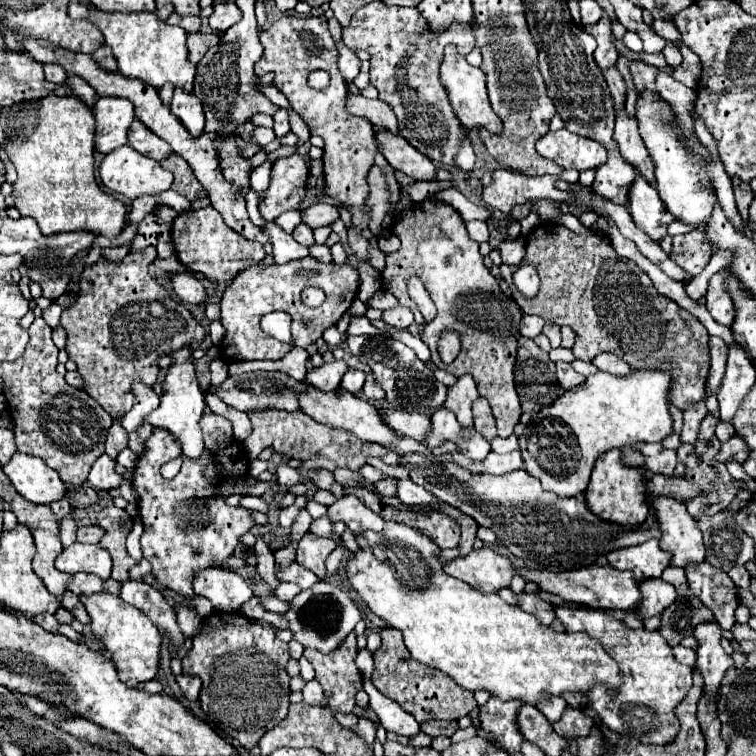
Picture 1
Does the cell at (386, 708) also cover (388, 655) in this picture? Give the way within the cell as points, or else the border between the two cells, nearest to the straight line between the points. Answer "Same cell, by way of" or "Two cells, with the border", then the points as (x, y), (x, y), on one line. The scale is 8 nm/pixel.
Two cells, with the border (371, 678), (373, 685), (383, 695), (399, 703), (420, 724)

